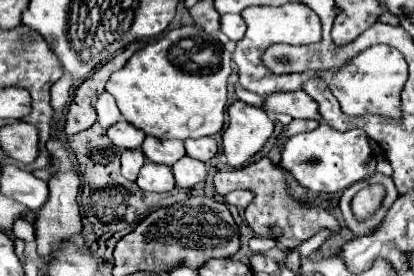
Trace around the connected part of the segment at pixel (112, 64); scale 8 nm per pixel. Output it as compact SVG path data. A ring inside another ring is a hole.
M132 43L128 45L124 51L120 51L120 55L116 55L112 61L108 61L106 65L102 65L92 77L88 77L78 89L76 95L68 107L68 115L66 115L66 135L74 135L80 133L88 127L92 127L96 123L96 111L94 111L94 101L96 97L104 91L106 81L110 79L110 75L114 71L118 71L120 67L124 67L124 63L142 47L142 43Z

